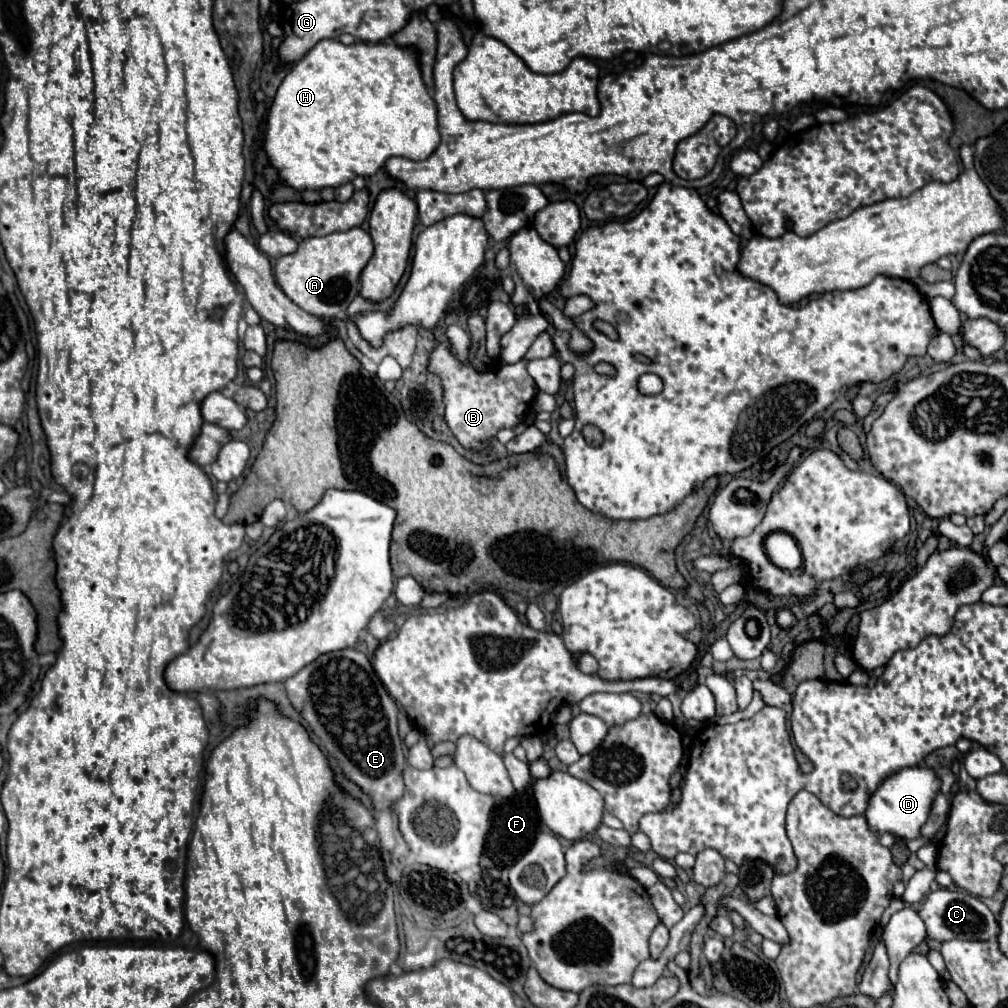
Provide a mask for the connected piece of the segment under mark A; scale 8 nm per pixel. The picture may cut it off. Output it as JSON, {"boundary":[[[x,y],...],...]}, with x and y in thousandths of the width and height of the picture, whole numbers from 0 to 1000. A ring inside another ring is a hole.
{"boundary":[[[360,226],[328,230],[318,236],[303,236],[295,250],[273,260],[273,278],[299,308],[313,313],[338,313],[356,292],[356,272],[370,254],[370,238]]]}

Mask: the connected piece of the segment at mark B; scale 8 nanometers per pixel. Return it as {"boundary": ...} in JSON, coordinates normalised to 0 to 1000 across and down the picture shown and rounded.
{"boundary":[[[537,329],[527,341],[521,355],[509,363],[491,363],[483,369],[473,369],[467,361],[457,361],[447,349],[445,343],[436,341],[428,351],[426,367],[438,373],[439,379],[439,399],[441,399],[441,417],[453,437],[467,446],[481,444],[481,437],[491,433],[495,425],[511,423],[519,417],[519,411],[525,399],[533,391],[530,377],[521,367],[521,359],[527,355],[543,355],[551,351],[549,337],[543,329]]]}

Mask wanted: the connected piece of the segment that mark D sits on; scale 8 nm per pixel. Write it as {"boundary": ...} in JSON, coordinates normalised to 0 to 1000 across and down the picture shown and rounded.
{"boundary":[[[904,760],[894,762],[892,766],[886,766],[882,772],[878,772],[872,782],[862,790],[858,812],[870,829],[884,827],[892,833],[908,833],[914,829],[914,819],[920,815],[926,794],[930,790],[930,784],[934,784],[934,772],[930,766],[922,760]]]}

